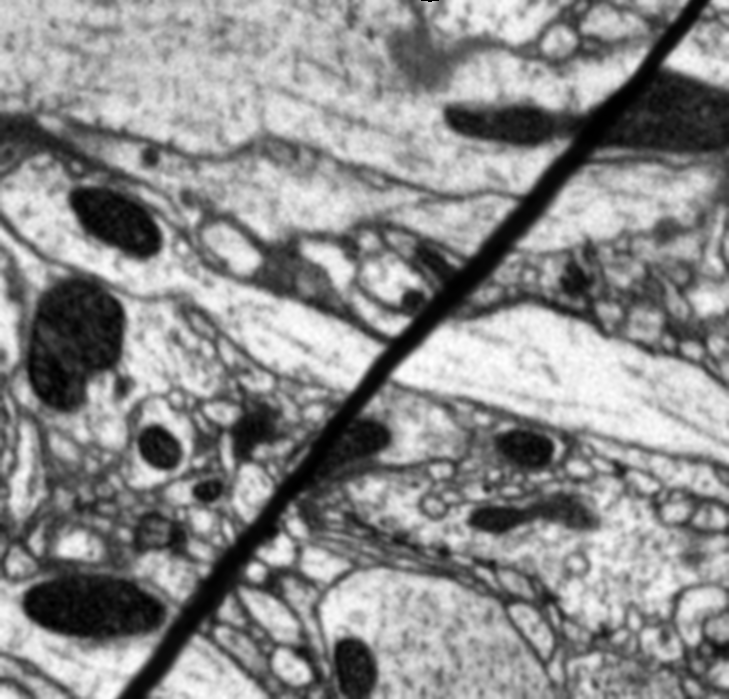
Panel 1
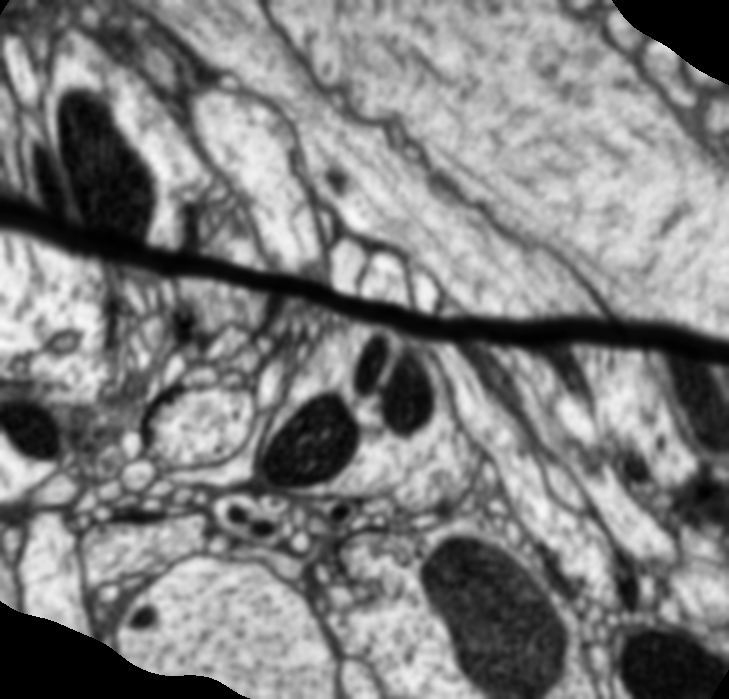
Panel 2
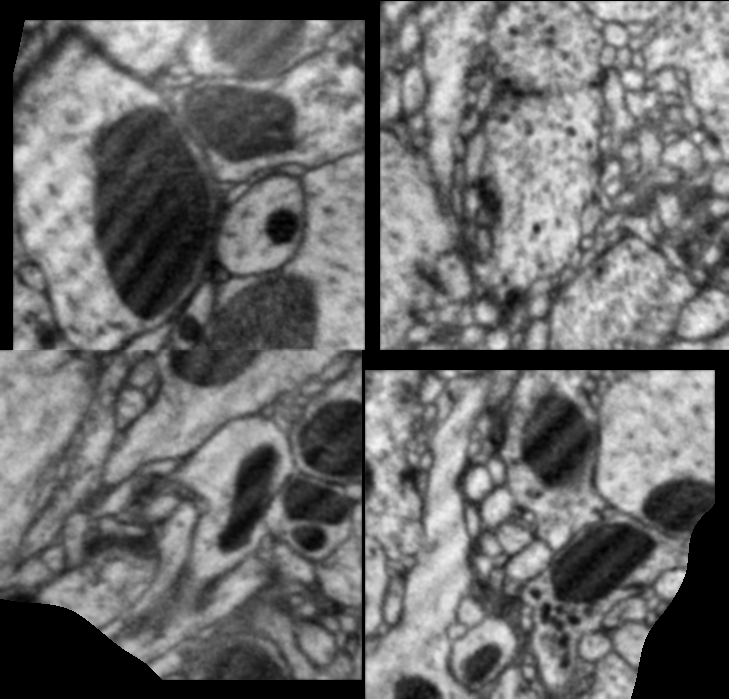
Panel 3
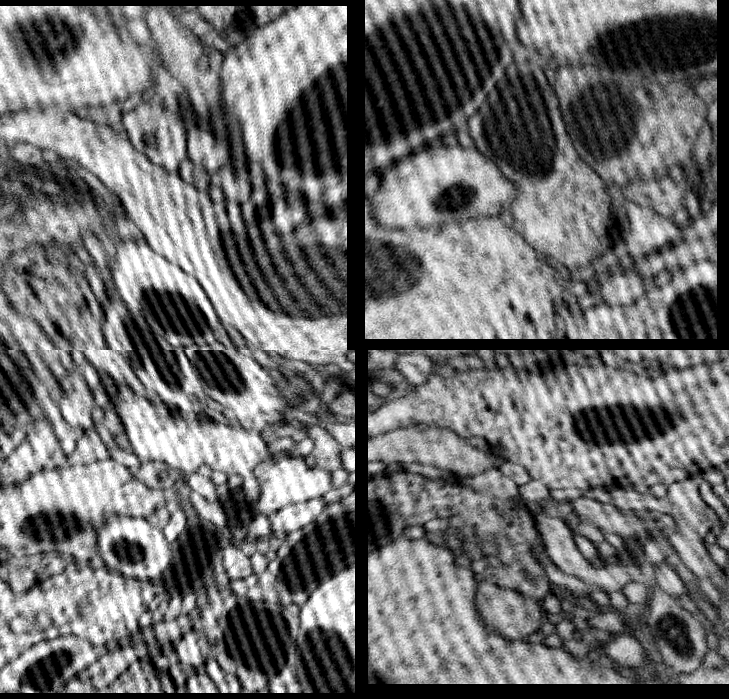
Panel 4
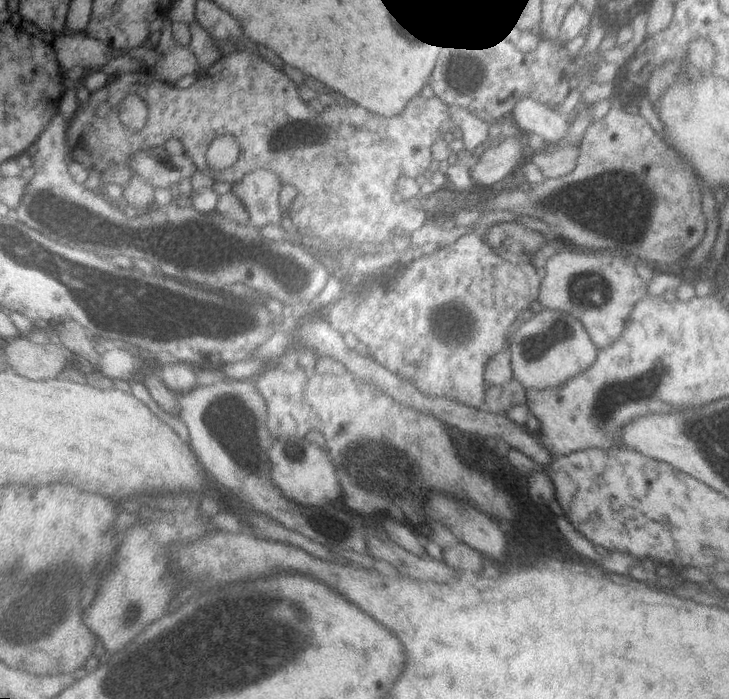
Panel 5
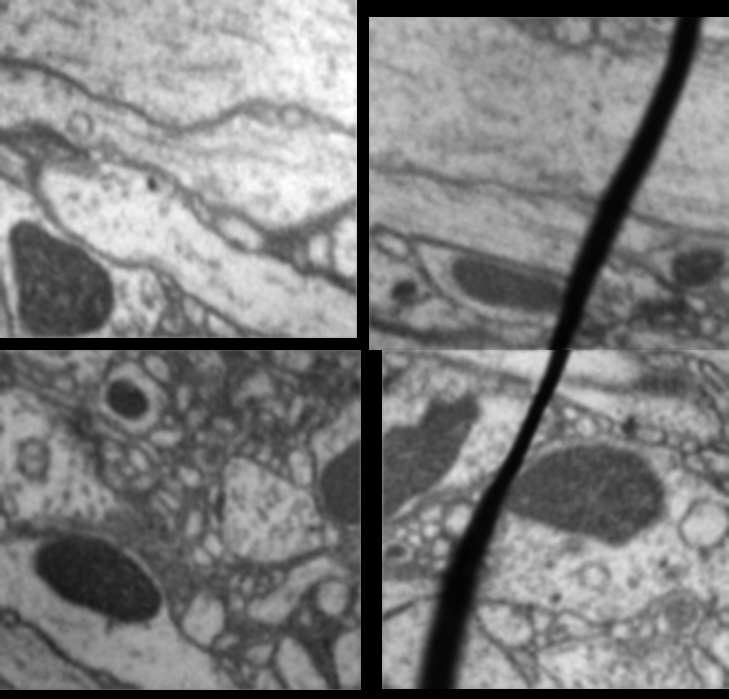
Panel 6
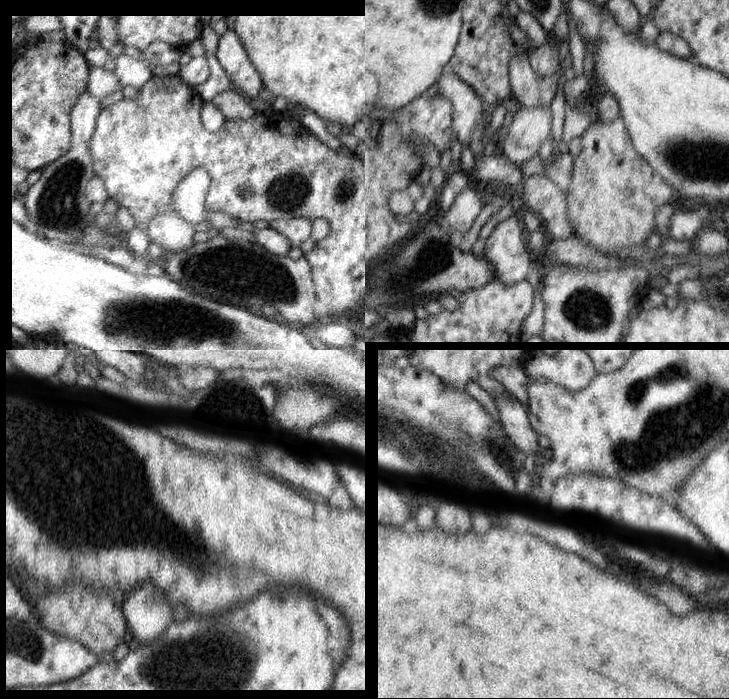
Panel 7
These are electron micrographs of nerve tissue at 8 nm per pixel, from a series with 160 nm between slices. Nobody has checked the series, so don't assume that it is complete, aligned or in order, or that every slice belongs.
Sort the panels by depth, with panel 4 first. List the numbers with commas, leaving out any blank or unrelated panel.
4, 3, 5, 7, 1, 6, 2

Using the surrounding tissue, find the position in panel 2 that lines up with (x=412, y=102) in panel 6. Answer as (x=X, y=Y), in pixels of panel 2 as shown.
(x=512, y=162)

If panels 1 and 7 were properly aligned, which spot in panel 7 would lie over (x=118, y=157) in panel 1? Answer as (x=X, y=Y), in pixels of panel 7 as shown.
(x=611, y=552)

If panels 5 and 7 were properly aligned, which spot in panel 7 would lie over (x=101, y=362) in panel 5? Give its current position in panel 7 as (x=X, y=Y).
(x=93, y=361)

